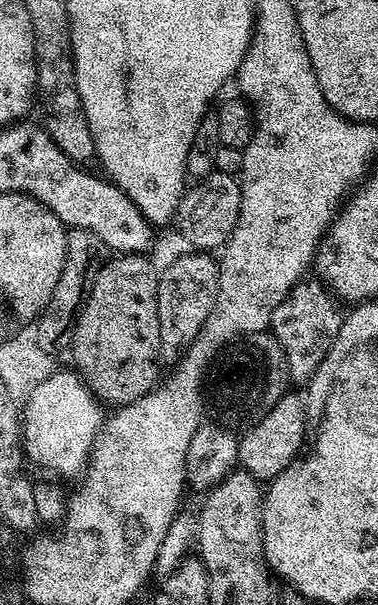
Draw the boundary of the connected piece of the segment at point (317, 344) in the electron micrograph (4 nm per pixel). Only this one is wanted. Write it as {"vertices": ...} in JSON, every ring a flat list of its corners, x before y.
{"vertices":[[303,279,294,285,284,303,280,303,270,316,270,329,288,359,290,380,294,383,309,382,316,367,324,363,324,355,328,355,332,343,338,338,344,316,343,310,338,310,335,294,321,280,310,280]]}

